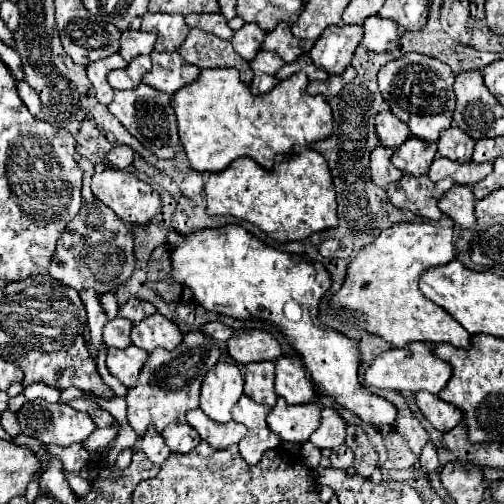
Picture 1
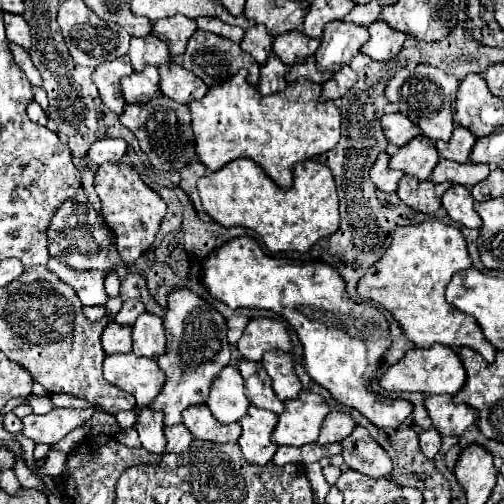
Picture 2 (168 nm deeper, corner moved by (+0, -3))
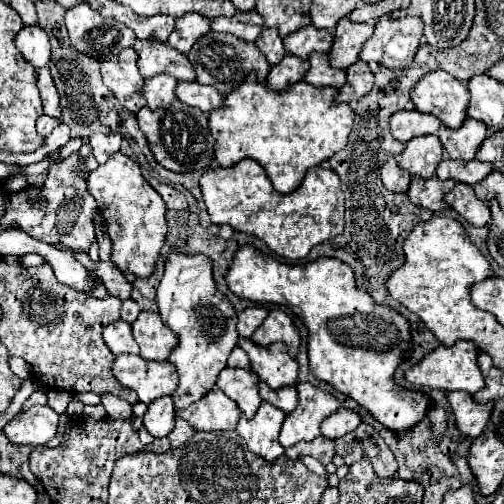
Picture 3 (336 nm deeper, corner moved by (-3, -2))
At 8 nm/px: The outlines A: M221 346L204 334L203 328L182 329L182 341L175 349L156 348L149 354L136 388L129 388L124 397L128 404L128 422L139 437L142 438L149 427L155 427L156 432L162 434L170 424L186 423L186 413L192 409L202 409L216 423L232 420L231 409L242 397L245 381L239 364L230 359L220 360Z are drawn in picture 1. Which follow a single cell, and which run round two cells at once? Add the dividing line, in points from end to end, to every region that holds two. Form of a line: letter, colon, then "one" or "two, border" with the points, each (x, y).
A: two, border (220, 361), (201, 381), (199, 407)

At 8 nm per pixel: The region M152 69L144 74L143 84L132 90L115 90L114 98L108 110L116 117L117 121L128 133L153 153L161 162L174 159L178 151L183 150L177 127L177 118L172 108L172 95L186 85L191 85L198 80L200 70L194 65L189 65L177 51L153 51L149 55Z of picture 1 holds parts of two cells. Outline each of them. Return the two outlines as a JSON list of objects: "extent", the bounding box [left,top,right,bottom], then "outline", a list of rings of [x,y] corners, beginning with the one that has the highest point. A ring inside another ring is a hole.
[{"extent":[143,51,200,95],"outline":[[[153,51],[149,55],[152,69],[144,74],[143,84],[157,91],[174,95],[186,85],[191,85],[198,80],[200,70],[194,65],[189,65],[177,51]]]},{"extent":[108,84,183,162],"outline":[[[140,84],[137,89],[115,90],[114,98],[108,110],[128,133],[153,153],[161,162],[174,159],[178,151],[183,150],[177,127],[177,118],[172,108],[172,95],[157,91],[148,85]]]}]

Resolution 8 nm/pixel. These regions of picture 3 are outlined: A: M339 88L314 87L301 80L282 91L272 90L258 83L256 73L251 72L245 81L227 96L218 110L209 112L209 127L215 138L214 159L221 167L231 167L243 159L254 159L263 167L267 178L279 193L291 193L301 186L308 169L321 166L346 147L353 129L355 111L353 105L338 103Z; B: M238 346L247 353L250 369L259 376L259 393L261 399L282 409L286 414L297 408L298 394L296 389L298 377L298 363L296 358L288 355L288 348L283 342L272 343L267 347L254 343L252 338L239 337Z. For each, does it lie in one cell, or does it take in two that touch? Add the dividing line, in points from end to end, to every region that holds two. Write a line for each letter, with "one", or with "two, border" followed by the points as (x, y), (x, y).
A: one
B: two, border (259, 380), (262, 380), (272, 388), (280, 388), (291, 384), (295, 386)

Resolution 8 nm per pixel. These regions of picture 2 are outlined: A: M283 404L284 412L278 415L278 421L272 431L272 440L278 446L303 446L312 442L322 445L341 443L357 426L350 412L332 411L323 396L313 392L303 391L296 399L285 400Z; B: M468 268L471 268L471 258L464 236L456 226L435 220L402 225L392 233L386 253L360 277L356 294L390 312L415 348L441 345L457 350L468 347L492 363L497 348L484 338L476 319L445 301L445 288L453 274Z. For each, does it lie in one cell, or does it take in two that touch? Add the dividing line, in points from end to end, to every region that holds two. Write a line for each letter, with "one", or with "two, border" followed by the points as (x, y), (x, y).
A: two, border (331, 410), (321, 422), (317, 441)
B: one

